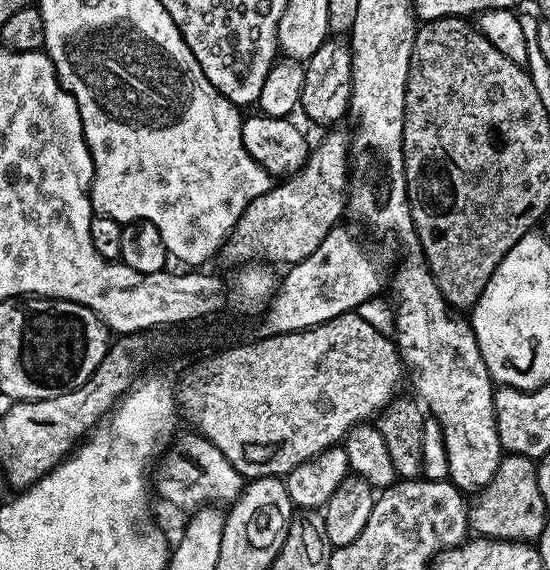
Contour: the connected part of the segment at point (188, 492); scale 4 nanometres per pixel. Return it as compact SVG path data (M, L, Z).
M199 432L191 433L184 435L181 433L171 443L172 451L170 446L159 463L161 466L158 486L161 496L170 505L177 506L180 510L188 510L187 512L195 512L209 504L224 504L220 502L232 504L244 490L246 483L244 475L236 471L234 464L230 464L230 460L222 456L220 449L209 438L205 438Z

